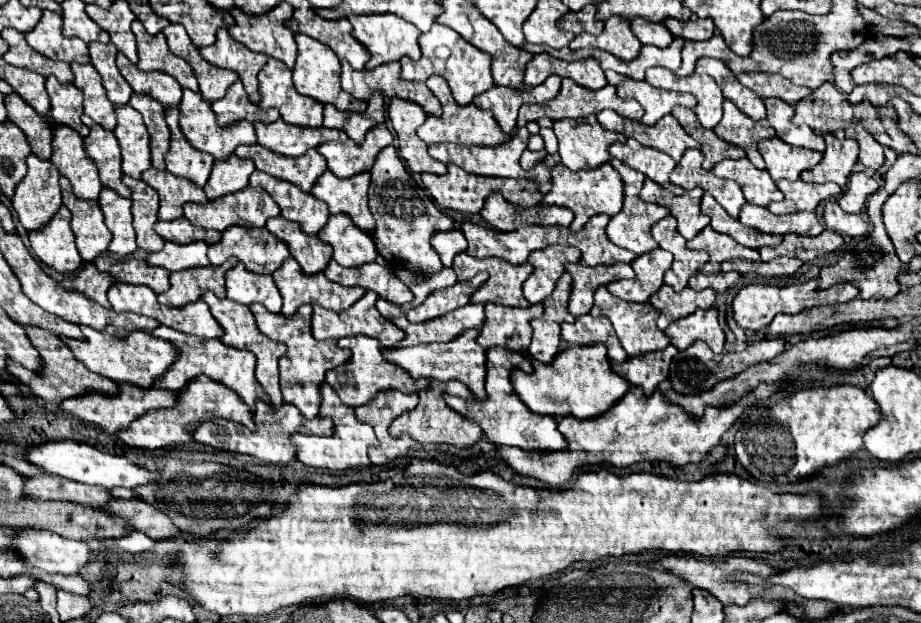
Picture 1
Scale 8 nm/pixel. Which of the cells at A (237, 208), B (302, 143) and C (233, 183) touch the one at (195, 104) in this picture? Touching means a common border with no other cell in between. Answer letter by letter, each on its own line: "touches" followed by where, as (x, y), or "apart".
A: apart
B: touches (254, 132)
C: touches (225, 158)

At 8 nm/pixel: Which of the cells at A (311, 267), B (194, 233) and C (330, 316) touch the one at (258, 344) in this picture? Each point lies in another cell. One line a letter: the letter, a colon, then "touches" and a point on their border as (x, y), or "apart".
A: apart
B: apart
C: apart

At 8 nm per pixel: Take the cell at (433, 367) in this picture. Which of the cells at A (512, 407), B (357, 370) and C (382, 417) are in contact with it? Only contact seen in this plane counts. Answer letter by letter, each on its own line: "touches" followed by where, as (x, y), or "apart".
A: touches (484, 377)
B: touches (396, 365)
C: apart

